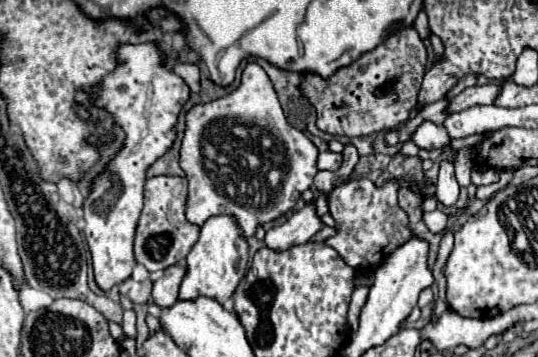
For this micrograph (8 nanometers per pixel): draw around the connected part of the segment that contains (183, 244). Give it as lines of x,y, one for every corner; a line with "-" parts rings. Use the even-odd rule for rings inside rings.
157,175
147,179
145,183
145,207
141,211
139,223
137,223
137,233
135,233
135,261
145,265
149,271
157,269
167,269
169,265
179,263
181,259
187,257
189,249
199,237
199,225
189,223
185,217
185,207
187,207
187,179
185,177
175,177
175,175

